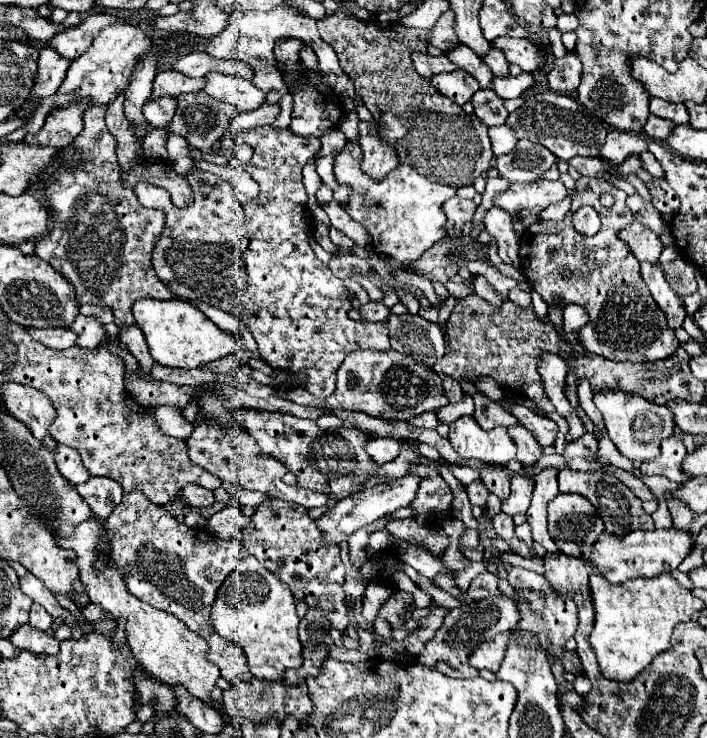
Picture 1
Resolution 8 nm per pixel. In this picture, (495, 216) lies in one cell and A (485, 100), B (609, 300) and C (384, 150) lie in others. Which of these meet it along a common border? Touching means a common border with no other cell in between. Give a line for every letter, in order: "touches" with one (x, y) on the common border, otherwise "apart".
A: apart
B: touches (518, 245)
C: apart

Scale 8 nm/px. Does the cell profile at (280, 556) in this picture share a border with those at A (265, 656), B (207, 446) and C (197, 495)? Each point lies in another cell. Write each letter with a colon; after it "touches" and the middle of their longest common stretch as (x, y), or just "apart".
A: touches (275, 574)
B: touches (288, 501)
C: apart

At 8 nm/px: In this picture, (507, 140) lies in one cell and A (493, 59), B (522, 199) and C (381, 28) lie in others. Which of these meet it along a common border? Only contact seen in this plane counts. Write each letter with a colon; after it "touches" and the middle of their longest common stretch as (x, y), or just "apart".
A: apart
B: apart
C: touches (490, 141)

